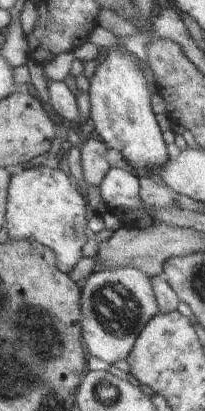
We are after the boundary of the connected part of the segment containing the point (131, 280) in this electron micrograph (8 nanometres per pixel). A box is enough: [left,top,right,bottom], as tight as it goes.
[82,267,157,364]

